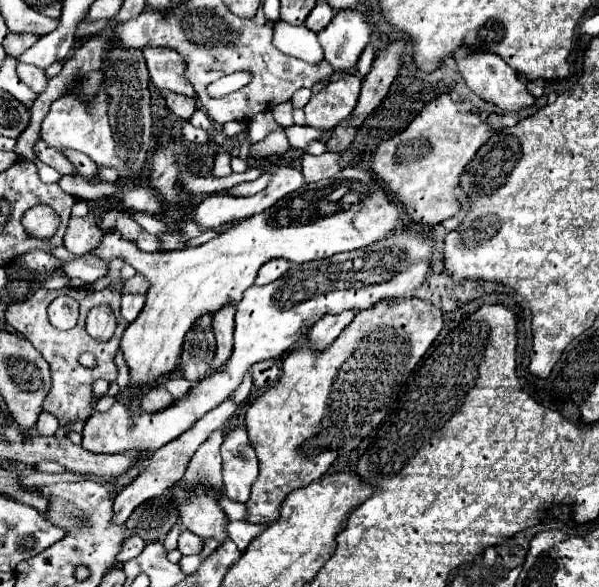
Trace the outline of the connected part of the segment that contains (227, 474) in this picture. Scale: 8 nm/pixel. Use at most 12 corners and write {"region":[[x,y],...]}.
{"region":[[245,428],[221,446],[225,494],[245,503],[257,456]]}

